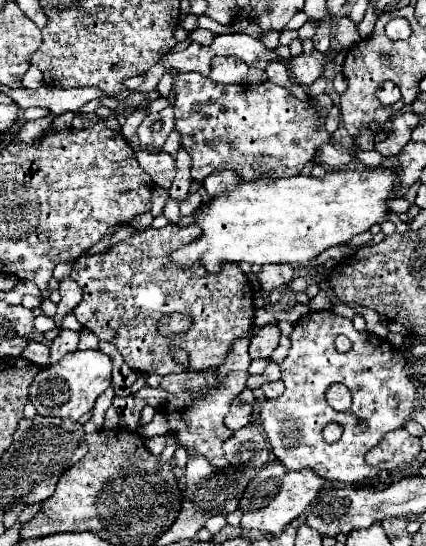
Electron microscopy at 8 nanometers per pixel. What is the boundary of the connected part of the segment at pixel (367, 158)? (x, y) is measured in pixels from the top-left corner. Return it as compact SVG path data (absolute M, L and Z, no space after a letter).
M359 148L355 149L355 154L368 169L376 169L376 167L380 167L386 159L378 153L378 151L363 151Z

